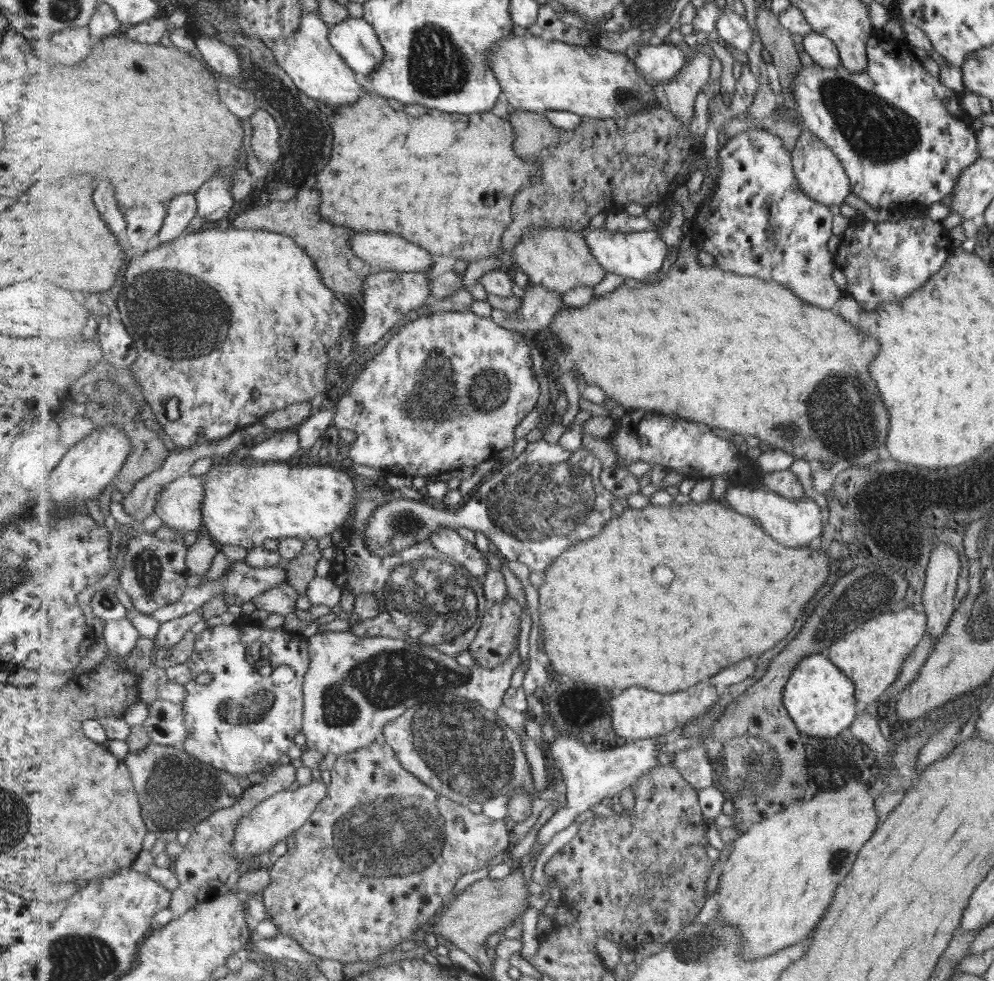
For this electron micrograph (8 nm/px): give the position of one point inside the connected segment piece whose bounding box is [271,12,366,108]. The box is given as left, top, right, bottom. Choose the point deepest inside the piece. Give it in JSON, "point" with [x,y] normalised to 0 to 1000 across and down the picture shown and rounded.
{"point":[317,68]}

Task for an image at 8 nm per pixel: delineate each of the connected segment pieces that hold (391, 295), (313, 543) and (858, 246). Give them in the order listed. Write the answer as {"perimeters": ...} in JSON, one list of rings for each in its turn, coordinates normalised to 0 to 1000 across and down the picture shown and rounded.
{"perimeters":[[[[383,277],[375,279],[368,286],[368,298],[365,302],[366,325],[362,333],[357,336],[354,347],[357,351],[357,357],[365,359],[373,353],[377,353],[385,343],[395,336],[395,332],[401,330],[403,324],[407,324],[411,318],[437,317],[445,313],[442,304],[434,302],[433,281],[430,278],[418,277]]],[[[315,548],[306,549],[307,557],[303,567],[295,571],[285,571],[285,580],[287,581],[287,593],[296,597],[302,607],[309,606],[311,595],[319,588],[319,573],[323,571],[323,561],[320,550]]],[[[860,220],[856,225],[856,230],[850,241],[846,241],[846,248],[840,258],[840,266],[851,282],[851,299],[864,306],[864,310],[878,318],[888,312],[888,308],[902,310],[906,304],[912,304],[916,298],[925,296],[927,292],[933,288],[933,285],[945,277],[945,273],[953,264],[953,241],[945,234],[945,226],[939,226],[935,221],[918,222],[907,221],[900,226],[882,226],[879,227],[873,223]]]]}

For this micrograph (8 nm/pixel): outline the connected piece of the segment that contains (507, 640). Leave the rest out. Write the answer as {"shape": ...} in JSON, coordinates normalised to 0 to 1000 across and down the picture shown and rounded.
{"shape":[[[512,606],[506,614],[500,614],[492,620],[490,633],[472,662],[481,672],[482,679],[499,682],[514,669],[520,660],[518,652],[524,644],[525,625],[522,614]]]}

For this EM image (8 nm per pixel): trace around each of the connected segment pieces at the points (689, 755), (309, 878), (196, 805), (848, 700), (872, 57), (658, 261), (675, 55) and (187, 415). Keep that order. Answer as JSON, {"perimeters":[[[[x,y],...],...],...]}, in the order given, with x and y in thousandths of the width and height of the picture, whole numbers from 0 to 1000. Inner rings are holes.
{"perimeters":[[[[707,758],[678,769],[678,781],[687,789],[687,793],[702,805],[713,803],[717,799],[719,785]]],[[[375,757],[361,765],[341,770],[333,791],[329,813],[321,819],[317,828],[313,830],[313,834],[301,846],[289,852],[287,856],[289,867],[274,883],[273,900],[267,904],[265,909],[269,933],[280,945],[281,952],[296,956],[317,976],[347,982],[360,979],[369,981],[378,979],[387,970],[394,970],[395,965],[409,958],[413,952],[438,934],[438,930],[449,919],[451,911],[454,911],[454,907],[458,905],[460,897],[466,891],[482,887],[494,877],[502,878],[516,861],[514,840],[511,836],[498,836],[486,829],[477,830],[469,821],[442,809],[442,806],[410,787],[397,770],[396,762],[389,757]]],[[[150,757],[144,764],[130,767],[125,776],[132,785],[146,840],[158,855],[174,858],[180,846],[192,848],[215,828],[234,822],[244,812],[245,796],[230,787],[204,778],[185,765],[184,760]]],[[[832,666],[814,669],[800,681],[791,698],[788,716],[810,751],[816,748],[843,754],[844,748],[856,742],[863,730],[859,694],[833,671]]],[[[885,36],[877,37],[872,44],[873,53],[873,68],[870,72],[859,74],[852,71],[847,65],[842,69],[828,68],[822,66],[808,67],[806,73],[800,77],[798,82],[798,93],[800,93],[800,101],[802,101],[801,110],[808,119],[808,126],[826,143],[830,144],[836,154],[847,165],[847,169],[851,173],[851,177],[857,188],[857,196],[867,203],[870,207],[875,209],[878,213],[893,213],[898,210],[907,211],[915,215],[924,212],[934,212],[939,206],[945,204],[957,196],[960,192],[961,185],[965,183],[965,179],[974,171],[982,162],[984,162],[982,137],[977,130],[977,125],[980,119],[975,120],[971,112],[951,112],[951,104],[953,102],[961,102],[963,96],[957,96],[957,92],[950,86],[941,84],[941,80],[937,80],[925,65],[923,60],[919,61],[916,55],[908,55],[906,49],[900,47],[898,41],[888,41]]],[[[589,232],[589,244],[595,253],[595,258],[610,274],[611,278],[623,280],[627,284],[655,286],[667,273],[671,265],[671,249],[667,247],[663,234],[649,236],[611,236],[609,232]]],[[[649,45],[642,51],[638,61],[643,74],[651,82],[671,82],[682,76],[691,65],[690,53],[679,46]]],[[[206,230],[197,238],[184,239],[176,243],[174,247],[160,249],[152,256],[144,258],[142,262],[134,262],[126,277],[125,292],[117,306],[120,322],[132,343],[135,353],[140,358],[140,365],[132,371],[131,380],[142,390],[144,402],[154,418],[158,429],[167,442],[180,457],[190,457],[198,454],[198,450],[206,446],[222,448],[236,439],[245,438],[256,431],[266,429],[267,422],[280,416],[299,410],[309,410],[325,401],[329,396],[329,377],[331,377],[331,357],[341,349],[343,343],[348,341],[353,333],[354,312],[346,307],[346,304],[335,297],[326,286],[319,270],[317,262],[309,258],[299,246],[281,236],[273,236],[262,233],[236,233],[234,231],[210,231]],[[255,398],[260,398],[260,405],[255,406]],[[177,406],[181,424],[179,428],[170,428],[168,424],[168,410]]]]}

